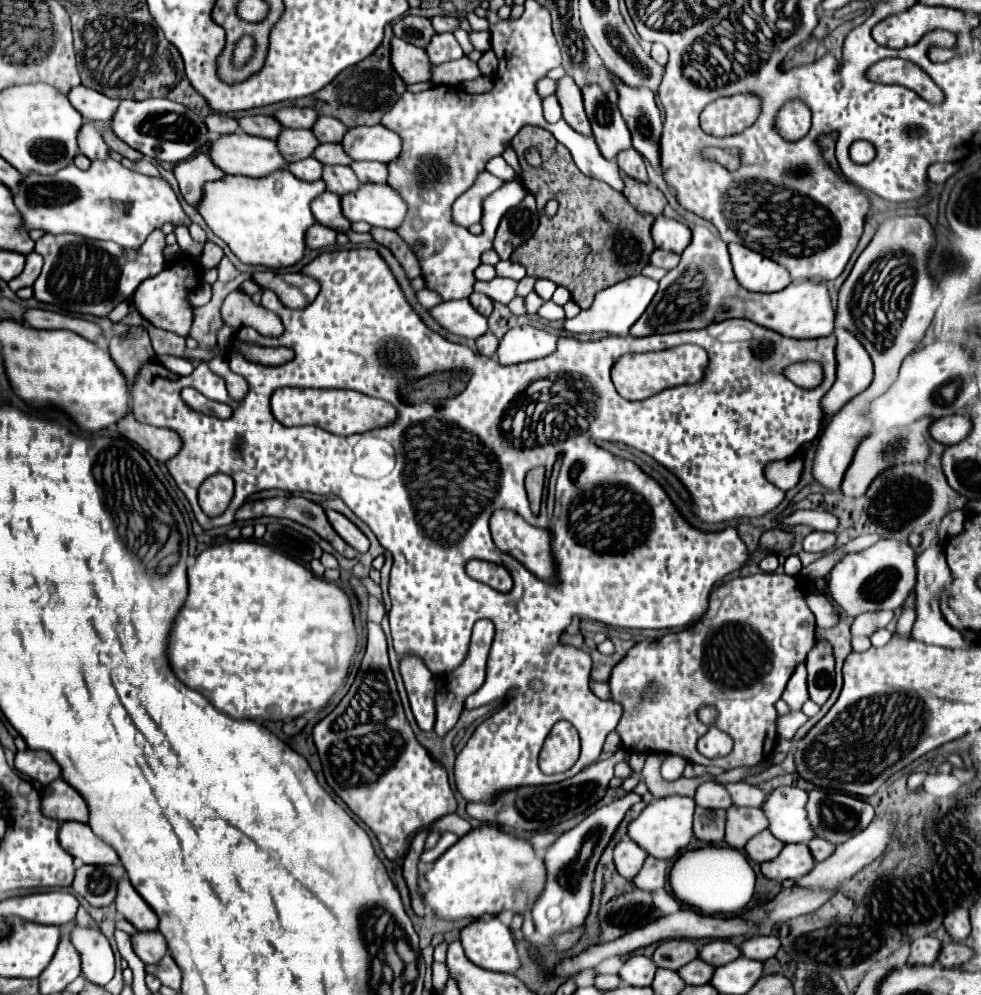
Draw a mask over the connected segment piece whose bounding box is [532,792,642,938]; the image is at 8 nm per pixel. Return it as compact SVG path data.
M630 792L624 798L618 798L612 804L598 808L588 818L584 818L578 826L560 834L554 840L554 844L546 850L544 854L546 886L532 908L532 918L540 934L550 938L552 934L556 934L556 930L570 930L572 926L584 924L592 904L592 882L600 856L606 850L608 842L612 840L620 822L624 820L626 812L640 800L642 798L638 794Z

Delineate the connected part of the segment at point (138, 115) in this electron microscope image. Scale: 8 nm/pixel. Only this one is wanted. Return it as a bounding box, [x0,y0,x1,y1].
[112,98,208,164]

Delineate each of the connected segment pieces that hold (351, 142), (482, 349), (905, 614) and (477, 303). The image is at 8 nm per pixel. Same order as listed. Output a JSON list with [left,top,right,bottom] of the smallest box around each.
[[342,124,402,164],[476,332,498,356],[895,607,916,636],[468,292,492,316]]

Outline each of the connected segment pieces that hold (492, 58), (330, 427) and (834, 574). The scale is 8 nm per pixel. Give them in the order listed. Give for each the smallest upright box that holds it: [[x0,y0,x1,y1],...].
[[477,49,498,79],[270,388,396,436],[828,540,914,618]]

